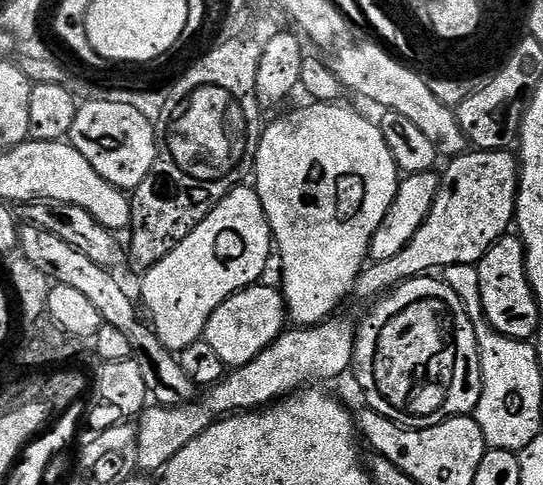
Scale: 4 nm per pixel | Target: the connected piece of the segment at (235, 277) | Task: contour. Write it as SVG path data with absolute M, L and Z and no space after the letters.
M250 184L236 185L229 191L229 195L225 195L225 199L221 199L221 203L217 203L217 207L213 207L213 211L209 211L209 215L205 215L205 219L201 219L201 223L197 223L197 227L193 227L193 231L180 245L173 247L173 251L169 251L169 255L165 255L165 259L161 259L152 269L148 269L146 273L142 274L143 301L147 304L148 311L151 312L149 321L154 328L157 339L161 339L163 346L176 355L185 347L189 347L189 343L200 340L213 311L217 311L217 307L221 307L221 303L225 303L225 299L229 299L234 293L239 293L251 285L262 282L264 280L263 272L266 271L270 261L273 261L273 238L269 219L265 215L265 207L261 203L259 193Z

